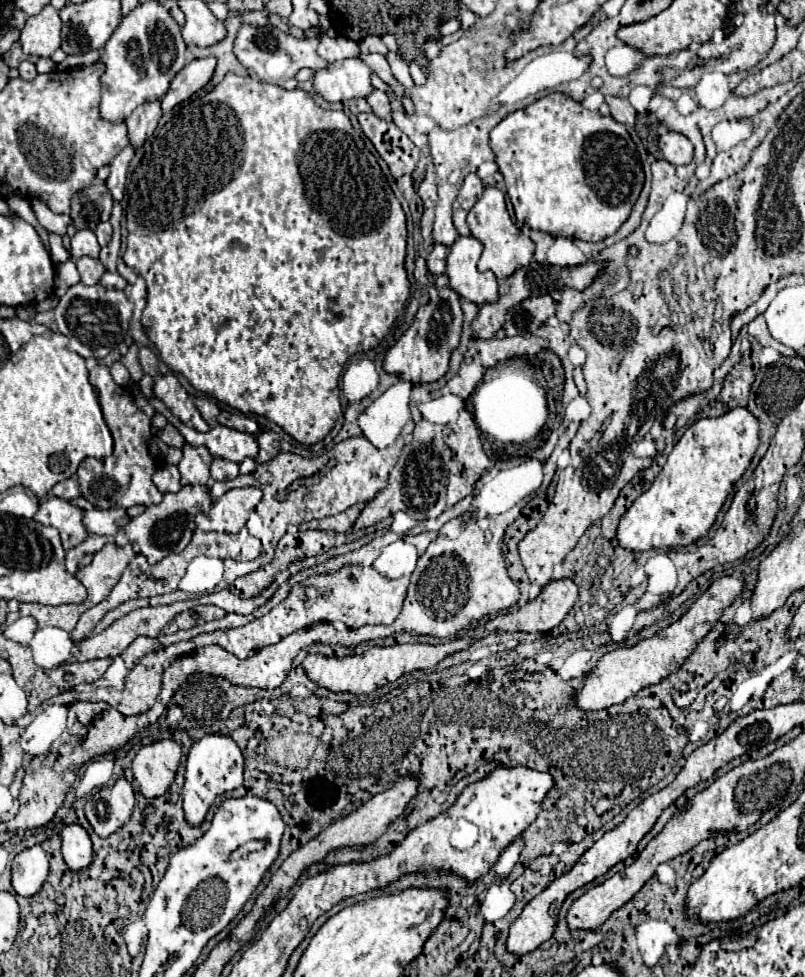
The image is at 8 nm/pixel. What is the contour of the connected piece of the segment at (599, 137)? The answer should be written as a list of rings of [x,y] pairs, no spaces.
[[[550,92],[530,106],[506,116],[490,132],[490,146],[506,180],[518,224],[552,236],[580,238],[586,242],[600,242],[612,236],[628,220],[644,184],[642,162],[638,160],[636,146],[626,126],[612,116],[600,116],[600,112],[586,110],[580,102],[560,92]]]

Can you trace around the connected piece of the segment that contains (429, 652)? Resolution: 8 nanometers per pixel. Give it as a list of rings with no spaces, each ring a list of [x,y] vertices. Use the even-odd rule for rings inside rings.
[[[396,644],[396,646],[370,646],[362,654],[354,656],[322,656],[308,654],[302,662],[310,680],[318,686],[324,686],[332,692],[352,692],[352,694],[370,694],[376,688],[382,688],[388,682],[398,680],[402,674],[412,670],[434,668],[434,646],[432,644]]]

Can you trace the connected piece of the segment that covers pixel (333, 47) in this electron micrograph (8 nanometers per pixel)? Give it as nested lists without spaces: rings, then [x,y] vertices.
[[[322,34],[318,38],[318,54],[328,60],[342,60],[342,58],[354,58],[360,54],[360,48],[350,38],[330,38],[328,34]]]

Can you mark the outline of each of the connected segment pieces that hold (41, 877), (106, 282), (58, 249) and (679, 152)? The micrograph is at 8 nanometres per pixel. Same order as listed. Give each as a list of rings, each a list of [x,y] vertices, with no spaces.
[[[40,844],[22,850],[12,862],[12,888],[20,896],[34,896],[48,878],[48,856]]]
[[[106,272],[102,278],[100,278],[100,284],[104,288],[116,288],[116,290],[124,290],[126,288],[126,280],[118,274],[118,272]]]
[[[49,233],[49,243],[51,248],[50,256],[54,264],[62,264],[70,258],[69,253],[63,245],[61,236]]]
[[[666,132],[658,138],[658,148],[664,154],[664,158],[672,164],[688,164],[694,154],[692,142],[678,132]]]

